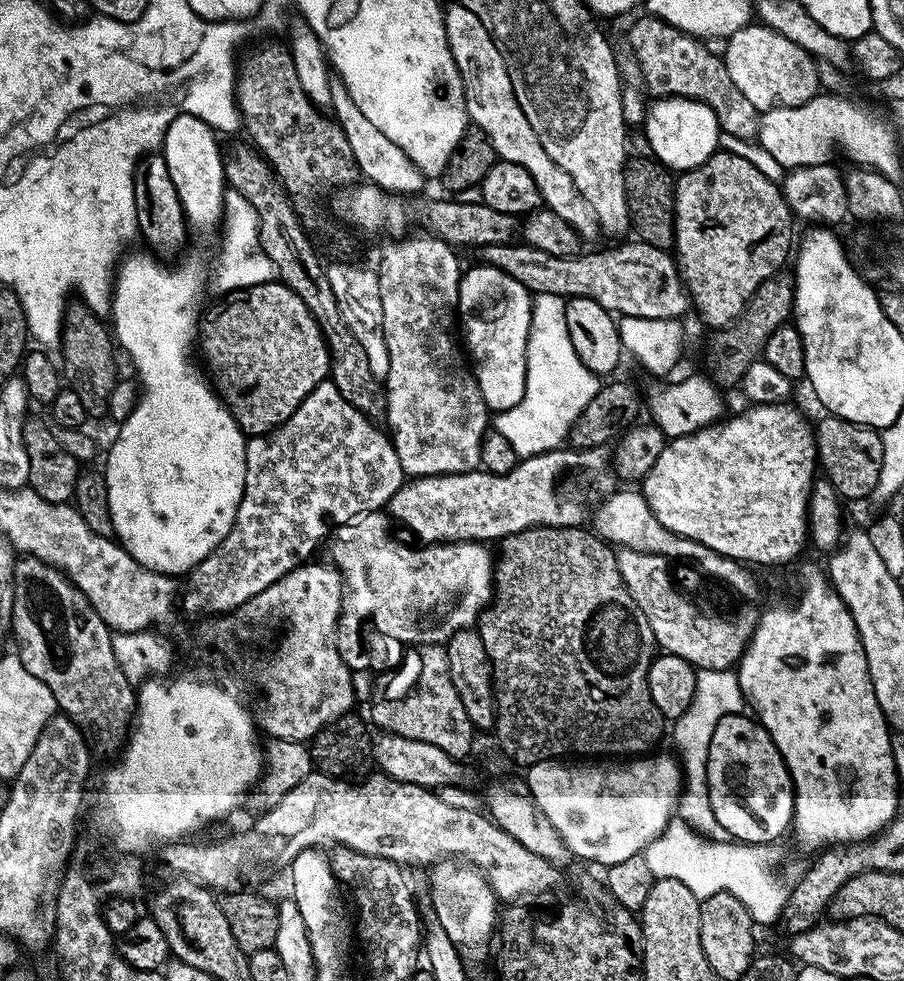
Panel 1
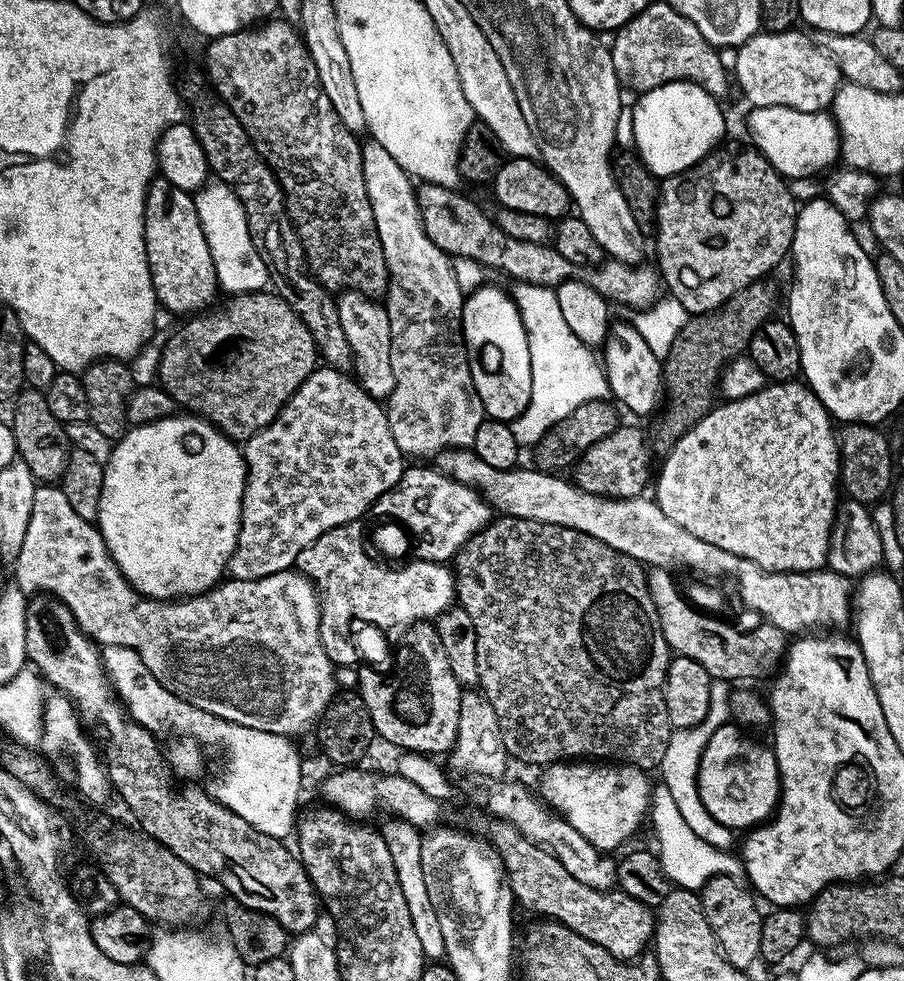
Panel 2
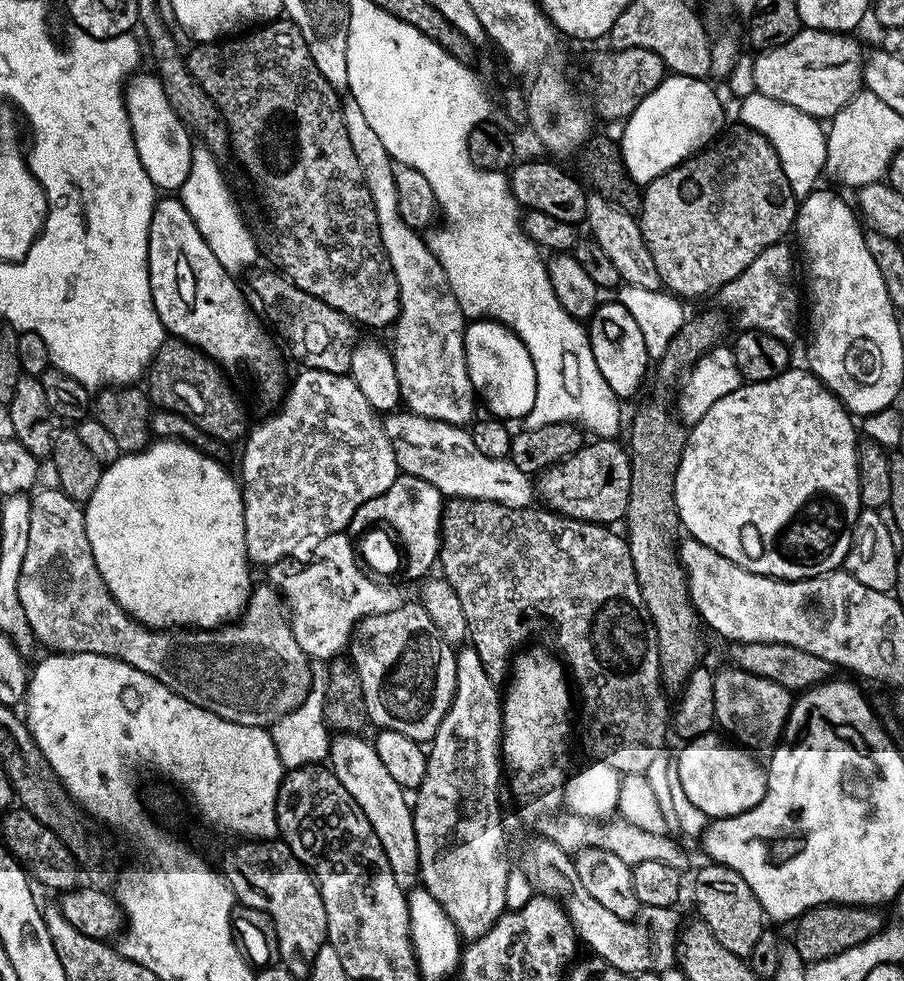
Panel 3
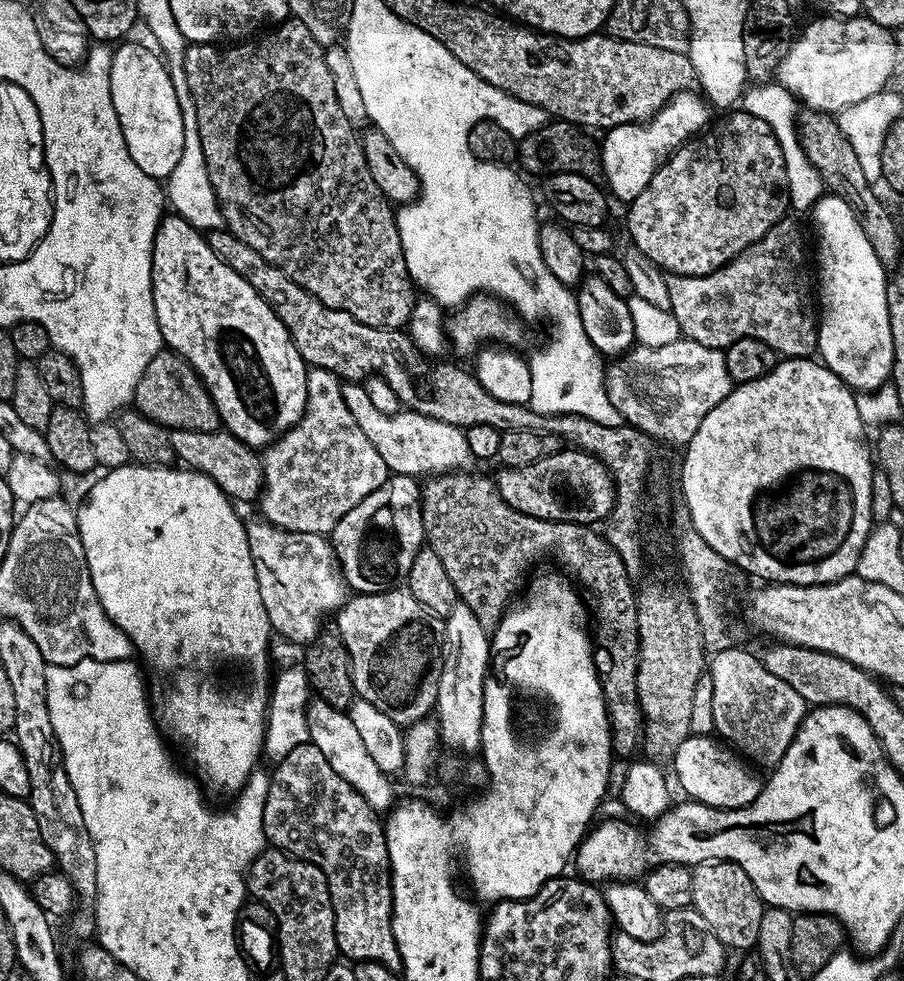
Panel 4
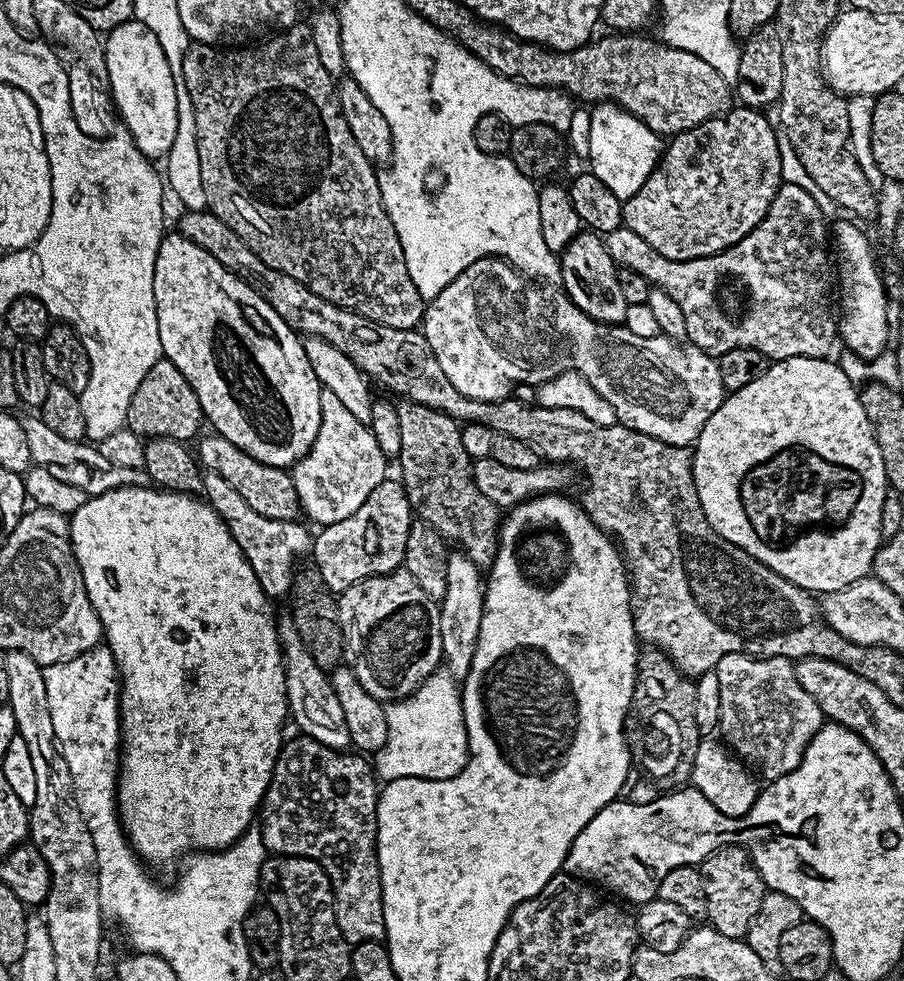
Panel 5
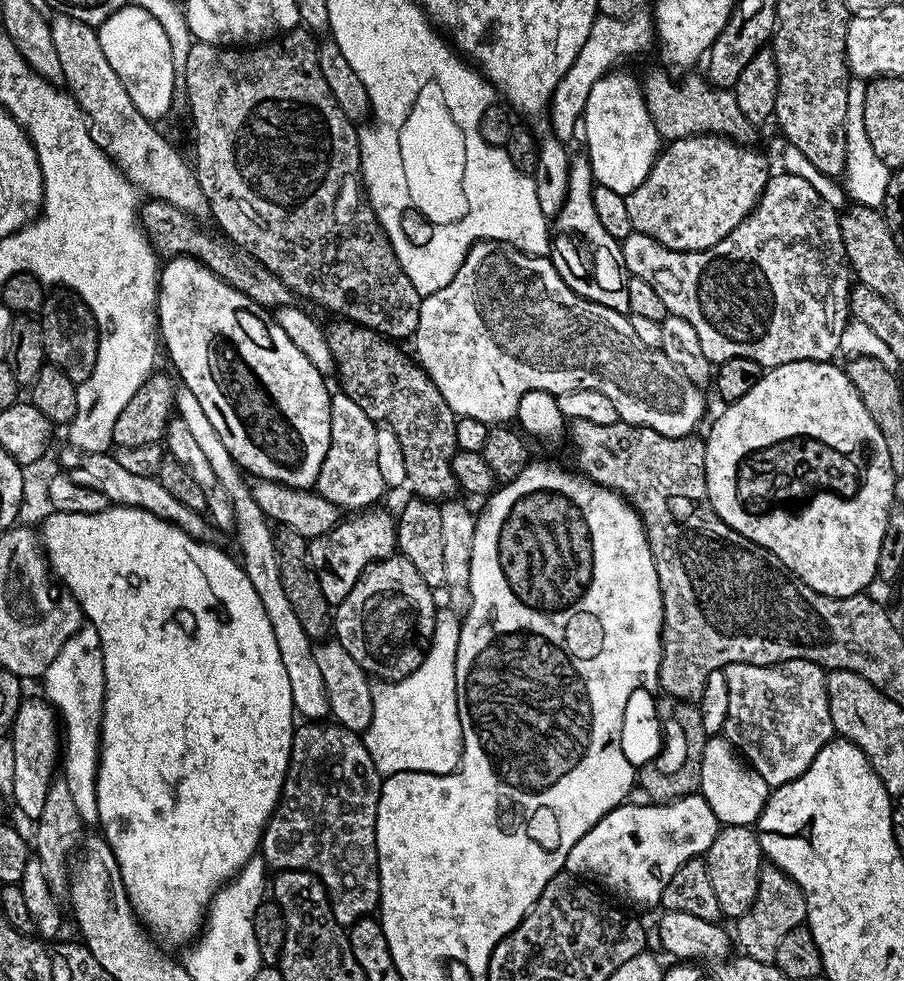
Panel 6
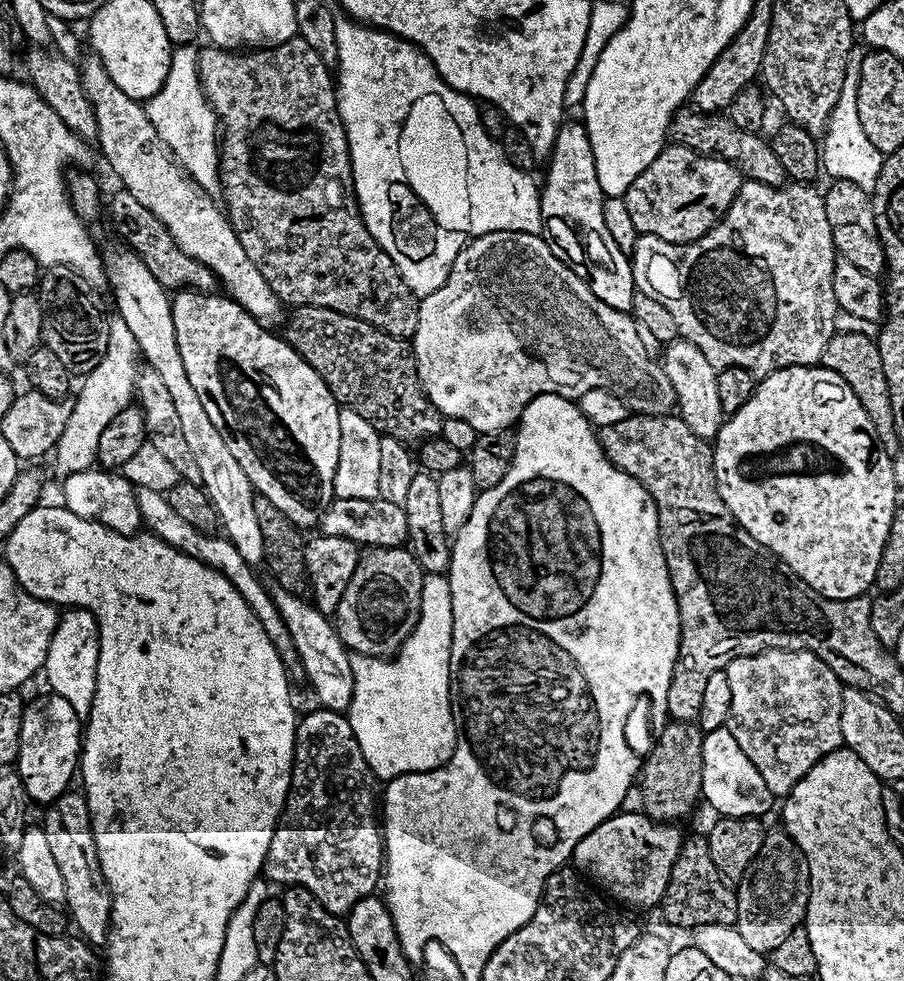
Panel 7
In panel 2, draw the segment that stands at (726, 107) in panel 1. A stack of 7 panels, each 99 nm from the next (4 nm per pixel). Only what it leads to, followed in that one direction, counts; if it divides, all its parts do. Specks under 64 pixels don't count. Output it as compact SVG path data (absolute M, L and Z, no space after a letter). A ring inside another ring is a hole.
M650 2L636 16L631 16L621 28L615 29L613 40L610 40L610 51L614 70L625 89L633 88L633 93L649 92L663 84L675 80L688 80L702 86L710 95L724 98L730 84L730 72L724 69L720 61L717 45L706 42L690 22L682 18L674 6L666 2Z

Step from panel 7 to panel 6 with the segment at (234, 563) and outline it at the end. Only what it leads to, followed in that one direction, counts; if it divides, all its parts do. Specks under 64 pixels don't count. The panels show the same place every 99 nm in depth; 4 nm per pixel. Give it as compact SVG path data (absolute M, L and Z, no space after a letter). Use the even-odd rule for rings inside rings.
M64 446L60 452L60 464L63 471L78 486L86 486L90 490L98 490L110 502L126 508L141 508L174 526L178 526L190 538L201 540L203 544L223 545L226 540L225 533L221 532L205 513L190 510L190 506L182 506L166 486L155 476L143 476L142 474L129 474L122 470L122 465L116 461L115 455L108 452L83 452L71 446Z

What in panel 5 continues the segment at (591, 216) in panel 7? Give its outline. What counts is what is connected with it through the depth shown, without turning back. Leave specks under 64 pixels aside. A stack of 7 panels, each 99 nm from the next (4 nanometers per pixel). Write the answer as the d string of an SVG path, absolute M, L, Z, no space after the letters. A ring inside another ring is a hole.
M582 230L574 238L574 242L570 242L570 246L559 253L558 259L560 284L574 302L574 306L578 306L578 310L603 324L623 325L629 304L622 295L622 289L618 287L618 265L610 258L603 239L591 230Z

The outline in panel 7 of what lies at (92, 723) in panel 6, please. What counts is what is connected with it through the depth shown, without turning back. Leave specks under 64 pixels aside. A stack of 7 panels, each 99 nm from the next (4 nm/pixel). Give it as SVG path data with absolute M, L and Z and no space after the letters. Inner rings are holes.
M69 607L61 615L58 626L54 630L54 638L50 638L50 646L42 672L43 675L48 675L49 686L47 687L53 693L66 698L74 708L75 714L81 718L87 717L96 693L99 649L100 631L92 613L84 608Z

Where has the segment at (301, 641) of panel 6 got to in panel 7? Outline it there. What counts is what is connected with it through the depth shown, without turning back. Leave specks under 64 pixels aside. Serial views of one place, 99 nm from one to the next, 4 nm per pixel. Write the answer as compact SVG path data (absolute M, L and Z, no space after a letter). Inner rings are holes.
M119 247L113 252L105 251L102 256L107 283L112 283L112 292L116 295L116 308L120 311L117 312L118 319L130 326L130 334L134 334L139 355L148 359L147 367L154 369L166 385L182 425L182 434L194 453L194 462L198 462L200 484L216 507L216 513L220 515L223 535L234 542L238 554L242 554L248 564L263 565L262 529L258 526L258 514L254 510L257 493L246 478L246 470L238 466L238 458L230 454L226 442L222 442L222 434L218 434L214 422L210 422L194 385L186 375L186 366L182 366L182 354L178 354L178 338L174 334L169 289L157 282L154 274L146 270L144 263L131 250Z

